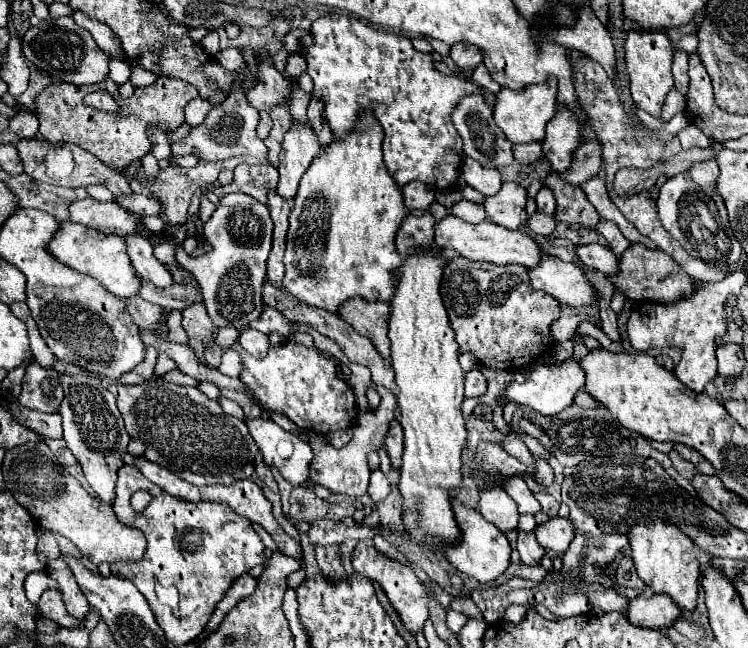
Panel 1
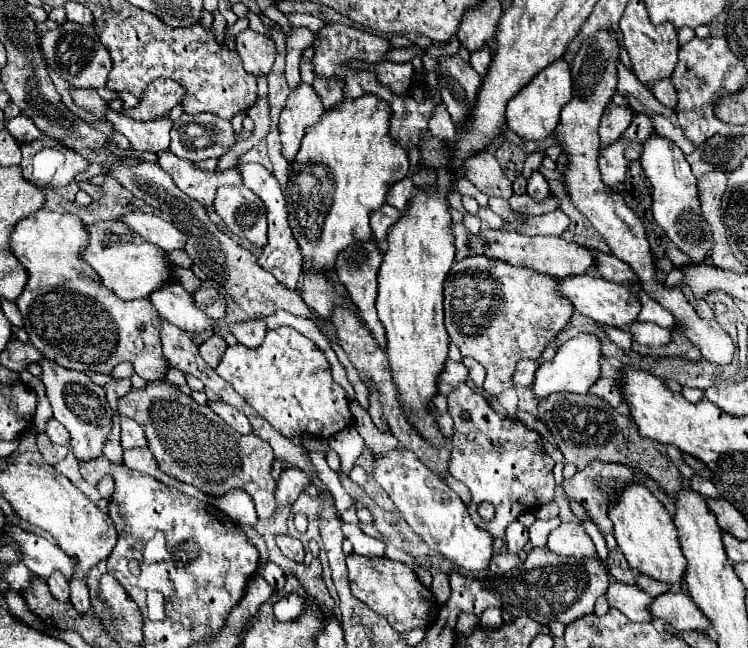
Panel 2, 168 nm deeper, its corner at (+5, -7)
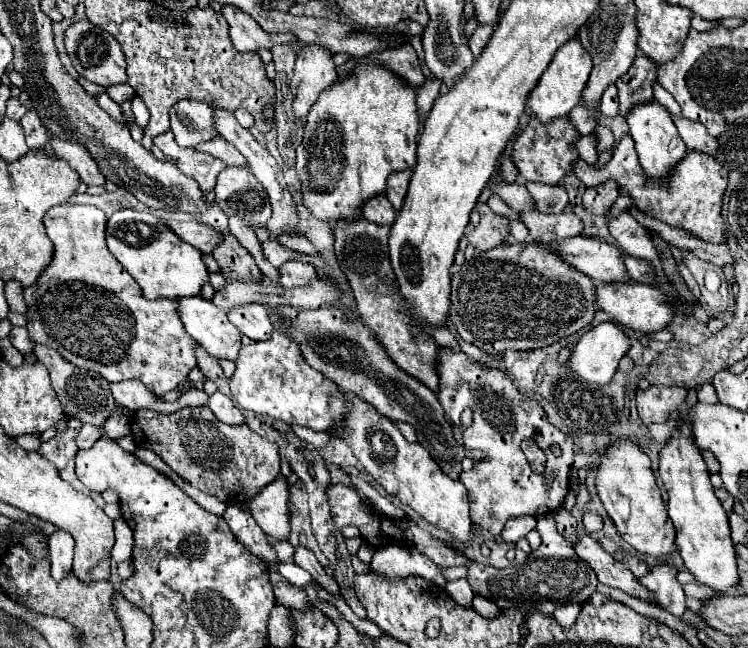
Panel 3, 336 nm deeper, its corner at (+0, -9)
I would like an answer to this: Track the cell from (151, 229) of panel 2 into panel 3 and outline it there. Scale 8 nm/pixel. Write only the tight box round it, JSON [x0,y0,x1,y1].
[165,222,221,254]

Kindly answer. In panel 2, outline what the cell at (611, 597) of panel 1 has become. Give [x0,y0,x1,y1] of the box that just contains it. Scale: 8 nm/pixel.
[606,582,654,622]

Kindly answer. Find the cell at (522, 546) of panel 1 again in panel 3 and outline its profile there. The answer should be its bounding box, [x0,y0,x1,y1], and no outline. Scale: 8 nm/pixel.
[503,516,535,542]

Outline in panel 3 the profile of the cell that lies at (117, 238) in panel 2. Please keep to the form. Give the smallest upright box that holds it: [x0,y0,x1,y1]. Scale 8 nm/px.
[105,210,209,300]

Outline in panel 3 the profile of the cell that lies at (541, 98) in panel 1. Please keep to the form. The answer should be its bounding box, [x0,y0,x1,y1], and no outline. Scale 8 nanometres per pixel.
[525,38,591,124]

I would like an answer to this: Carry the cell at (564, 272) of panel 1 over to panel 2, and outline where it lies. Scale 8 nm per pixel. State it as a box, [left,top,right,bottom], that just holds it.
[560,272,642,330]

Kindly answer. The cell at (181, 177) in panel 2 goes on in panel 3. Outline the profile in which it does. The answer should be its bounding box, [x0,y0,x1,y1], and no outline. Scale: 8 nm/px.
[153,132,227,192]

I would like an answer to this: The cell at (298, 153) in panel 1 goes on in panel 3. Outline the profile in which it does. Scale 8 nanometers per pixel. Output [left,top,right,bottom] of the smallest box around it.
[291,44,337,120]

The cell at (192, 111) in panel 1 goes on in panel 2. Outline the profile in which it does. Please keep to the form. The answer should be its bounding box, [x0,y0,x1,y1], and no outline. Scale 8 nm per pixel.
[106,106,182,152]

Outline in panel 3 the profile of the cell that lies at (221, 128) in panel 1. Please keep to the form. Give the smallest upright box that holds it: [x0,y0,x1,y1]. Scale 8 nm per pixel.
[171,100,219,148]

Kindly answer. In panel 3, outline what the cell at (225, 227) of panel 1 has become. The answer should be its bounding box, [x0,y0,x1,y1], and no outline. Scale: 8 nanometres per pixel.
[215,166,271,226]

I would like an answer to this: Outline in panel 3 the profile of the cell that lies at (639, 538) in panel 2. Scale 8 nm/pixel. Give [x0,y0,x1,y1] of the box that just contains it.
[595,440,677,560]

